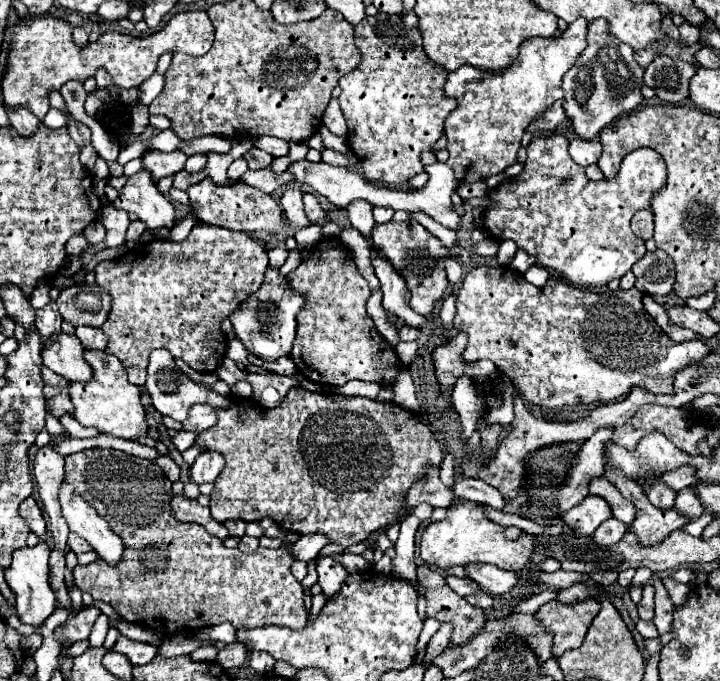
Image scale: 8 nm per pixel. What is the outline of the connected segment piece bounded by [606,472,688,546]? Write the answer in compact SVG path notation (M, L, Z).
M606 472L608 480L636 506L636 518L630 524L630 530L638 536L638 542L642 546L660 544L670 532L682 528L688 520L684 516L676 514L676 510L660 510L654 508L646 494L640 490L640 484L636 480L620 480L620 476L612 476L612 472Z

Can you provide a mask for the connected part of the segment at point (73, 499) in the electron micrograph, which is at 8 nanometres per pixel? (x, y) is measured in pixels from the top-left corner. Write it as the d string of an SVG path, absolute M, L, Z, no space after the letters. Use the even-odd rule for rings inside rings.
M62 484L58 494L62 514L70 526L70 532L82 536L94 548L94 552L102 560L106 560L108 566L116 568L124 556L124 542L116 532L112 532L108 522L102 516L98 516L86 500L72 492L74 490L70 484Z

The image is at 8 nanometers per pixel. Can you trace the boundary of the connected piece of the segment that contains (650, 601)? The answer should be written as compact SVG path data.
M652 584L644 586L644 596L638 604L638 616L642 620L652 620L654 616L654 586Z

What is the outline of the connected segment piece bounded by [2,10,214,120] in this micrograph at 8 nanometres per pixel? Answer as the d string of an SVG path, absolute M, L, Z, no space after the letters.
M182 12L176 14L168 26L150 36L128 36L120 32L106 32L96 42L90 42L84 50L78 50L70 36L70 24L62 18L30 16L26 22L18 22L10 46L10 56L6 64L6 74L2 82L4 106L6 108L28 108L40 120L48 112L48 90L60 90L68 80L80 80L94 76L94 72L104 64L108 74L118 88L134 88L148 80L156 62L166 52L184 52L190 56L202 56L214 42L214 26L206 12Z

